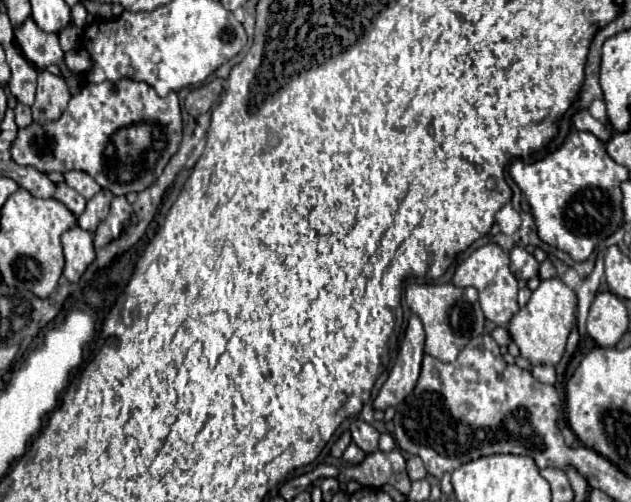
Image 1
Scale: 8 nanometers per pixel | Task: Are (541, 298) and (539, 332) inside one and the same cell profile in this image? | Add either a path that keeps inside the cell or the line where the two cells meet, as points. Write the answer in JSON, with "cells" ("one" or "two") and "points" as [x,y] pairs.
{"cells":"one","points":[[546,313]]}

